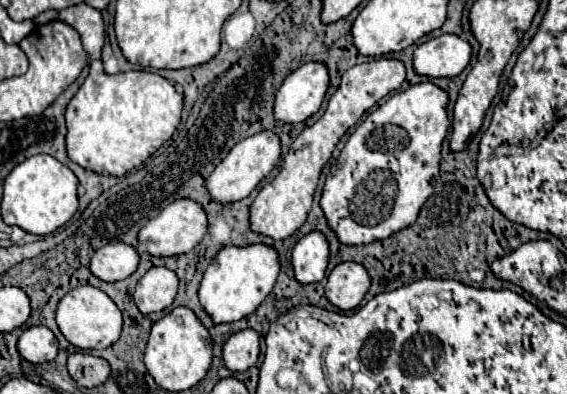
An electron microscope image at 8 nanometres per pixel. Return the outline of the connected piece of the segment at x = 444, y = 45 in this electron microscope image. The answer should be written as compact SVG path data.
M440 35L414 51L414 69L428 77L456 77L470 63L472 45L458 35Z

